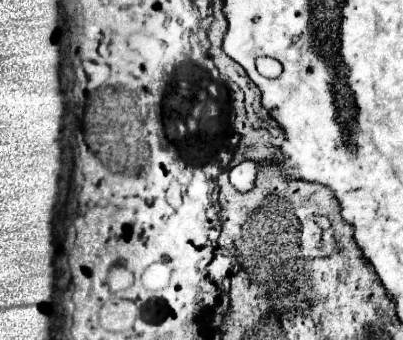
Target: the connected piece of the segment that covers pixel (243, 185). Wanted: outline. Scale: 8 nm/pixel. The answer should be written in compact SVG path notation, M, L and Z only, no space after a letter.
M244 160L242 164L238 164L230 170L230 184L238 192L250 192L256 184L256 176L258 176L260 168L262 168L262 164L258 164L256 160Z

